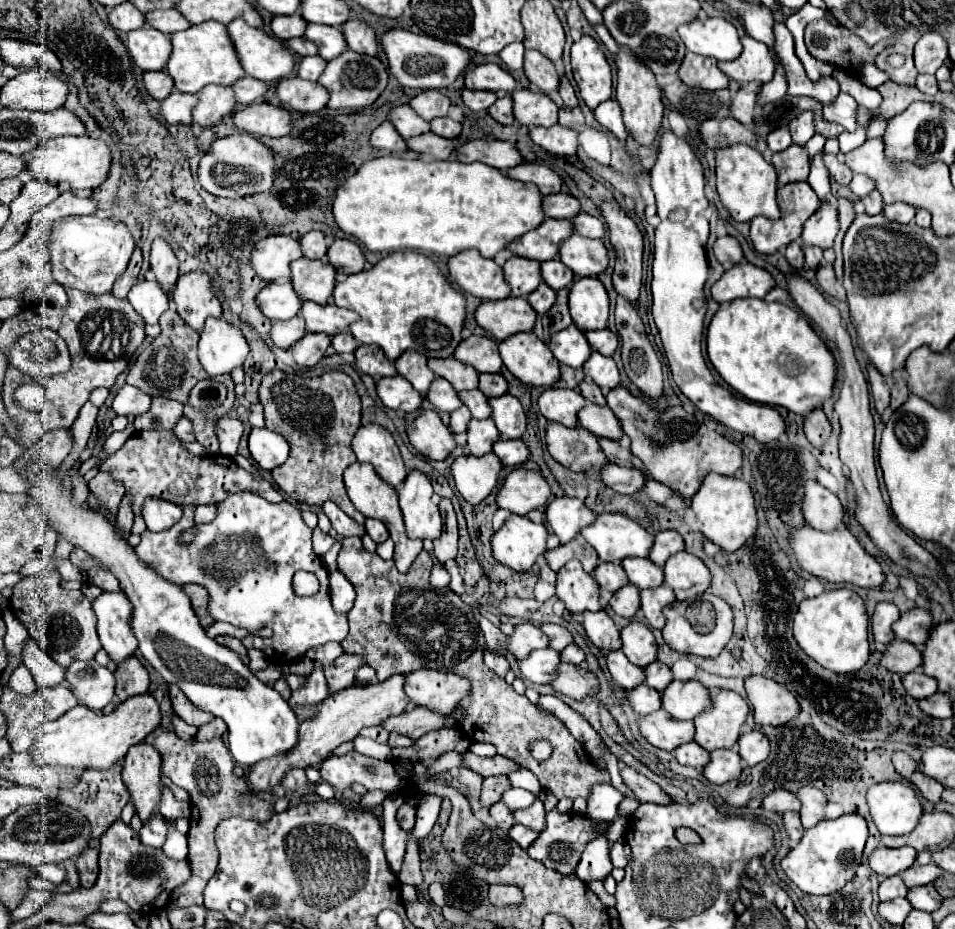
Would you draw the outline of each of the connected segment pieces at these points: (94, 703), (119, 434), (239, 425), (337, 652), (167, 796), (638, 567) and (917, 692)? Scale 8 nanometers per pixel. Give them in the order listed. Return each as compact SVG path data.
M95 660L75 662L67 668L67 682L73 684L79 702L95 712L103 710L115 696L115 676Z
M129 423L125 430L115 431L114 433L112 433L106 439L106 442L104 444L104 451L106 452L106 454L108 454L109 456L114 454L135 432L136 430L133 424Z
M223 416L215 424L215 432L217 432L219 444L221 444L221 454L223 456L235 456L241 434L243 434L243 422L237 418Z
M325 644L325 646L319 646L319 648L311 648L311 652L309 652L311 660L321 662L325 668L327 668L329 664L333 664L335 658L341 656L341 654L343 654L341 644Z
M163 788L159 812L161 812L167 820L171 820L171 818L189 818L189 816L191 816L191 804L189 804L189 802L179 802L179 800L175 800L175 796L171 794L171 790L169 790L169 788Z
M625 558L621 562L629 582L637 588L657 588L663 584L663 568L653 564L649 558Z
M913 670L913 672L909 672L907 676L903 676L903 686L905 686L905 690L913 696L913 698L917 698L917 700L921 700L921 698L927 698L927 696L931 696L931 694L935 694L937 692L937 682L935 682L935 678L927 678L921 670Z

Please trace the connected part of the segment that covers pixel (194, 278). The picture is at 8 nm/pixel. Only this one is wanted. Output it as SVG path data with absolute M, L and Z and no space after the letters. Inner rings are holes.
M201 270L179 276L173 302L179 316L197 332L201 332L207 316L221 316L221 302L213 292L211 276Z

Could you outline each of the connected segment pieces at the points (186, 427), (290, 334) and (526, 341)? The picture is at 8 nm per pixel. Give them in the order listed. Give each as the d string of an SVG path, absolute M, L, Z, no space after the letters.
M185 416L179 418L179 422L177 422L175 428L173 428L173 434L175 434L181 442L195 442L193 426L191 426L191 422L189 422Z
M295 316L285 322L281 322L281 320L273 322L273 328L271 328L271 340L275 346L281 346L281 348L295 346L305 334L307 334L307 328L305 328L305 320L301 316Z
M519 332L503 340L499 352L507 370L523 384L551 388L559 380L559 362L533 332Z

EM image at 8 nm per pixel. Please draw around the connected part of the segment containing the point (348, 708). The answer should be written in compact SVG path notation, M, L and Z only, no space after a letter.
M395 674L391 678L387 678L385 682L371 682L371 684L359 684L357 686L349 686L341 692L329 694L321 706L319 712L313 718L307 718L305 722L299 724L299 742L295 744L295 748L291 748L289 752L281 752L273 758L267 758L259 764L255 764L249 772L247 784L251 788L251 792L255 790L271 790L273 786L277 786L281 782L281 778L285 776L287 770L291 768L307 768L307 766L319 766L339 744L353 740L361 728L367 726L377 726L383 720L387 720L389 716L399 716L403 712L407 712L409 708L413 708L411 700L405 696L403 692L403 684L405 684L405 674Z

